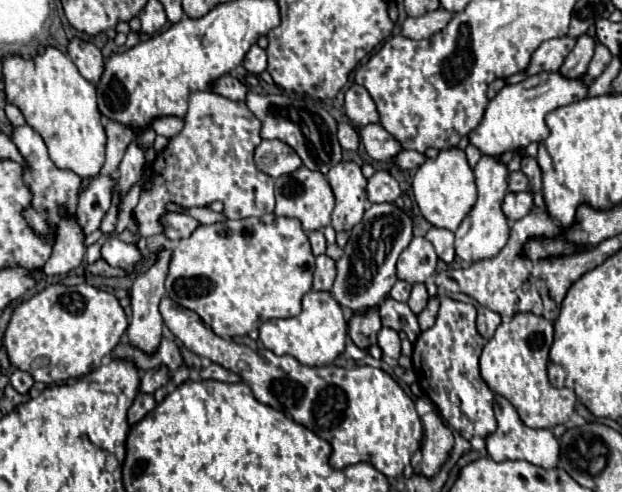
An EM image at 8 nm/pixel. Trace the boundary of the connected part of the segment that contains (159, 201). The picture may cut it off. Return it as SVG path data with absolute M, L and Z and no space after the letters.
M212 91L192 93L188 97L188 113L184 115L182 131L158 153L156 169L150 173L150 187L142 189L140 201L132 211L136 233L124 229L118 239L138 243L140 237L148 239L160 235L168 203L182 203L182 207L192 209L222 201L228 219L274 213L274 179L262 173L254 163L254 151L258 143L262 143L260 129L262 123L258 123L258 117L248 109L246 101L232 101Z

